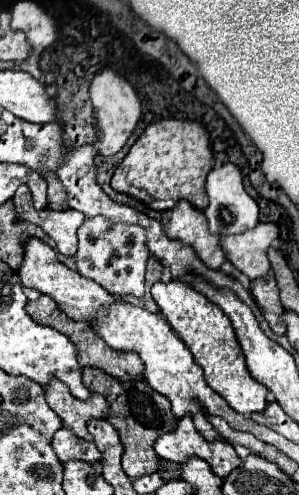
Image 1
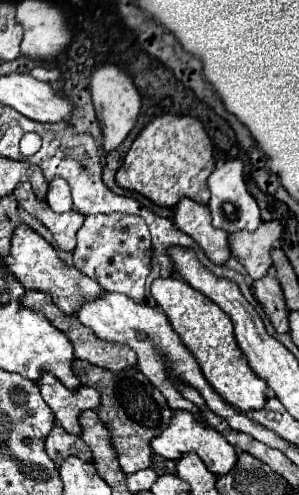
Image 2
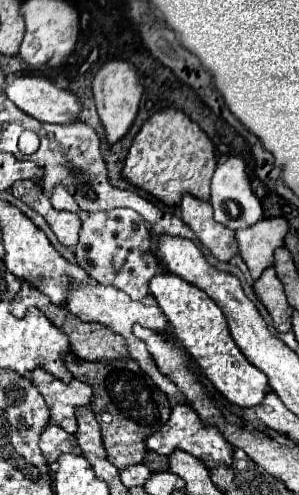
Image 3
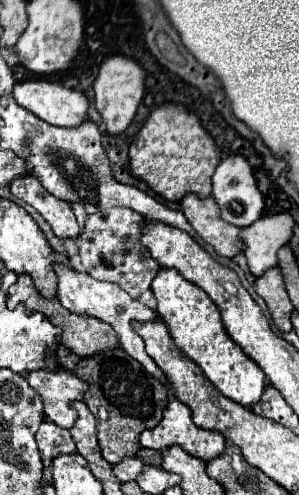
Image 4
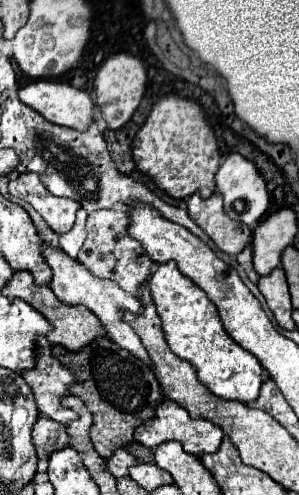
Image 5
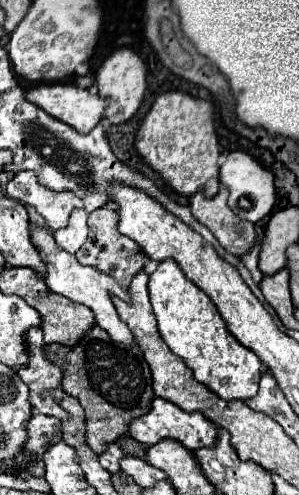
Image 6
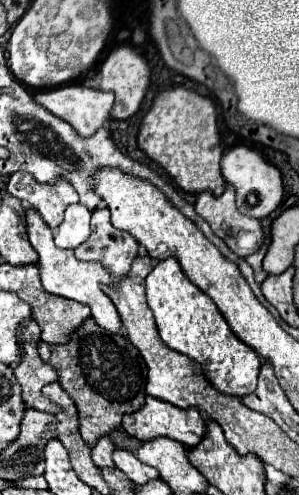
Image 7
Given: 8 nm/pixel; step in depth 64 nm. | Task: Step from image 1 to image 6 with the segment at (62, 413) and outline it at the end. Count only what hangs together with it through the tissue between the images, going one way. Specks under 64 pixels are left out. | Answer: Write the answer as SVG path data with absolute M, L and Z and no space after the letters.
M34 326L26 332L26 344L28 344L30 358L28 358L28 364L18 368L18 376L30 388L30 402L38 412L64 420L64 416L68 416L68 412L64 412L64 408L60 408L60 404L56 404L50 396L44 396L44 390L52 390L52 388L60 386L62 370L44 358L42 330L38 326Z

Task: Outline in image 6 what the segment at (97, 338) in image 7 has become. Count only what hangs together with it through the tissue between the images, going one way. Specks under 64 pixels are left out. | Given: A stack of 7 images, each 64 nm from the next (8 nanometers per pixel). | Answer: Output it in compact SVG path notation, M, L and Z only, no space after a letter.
M92 326L74 346L46 344L44 356L62 368L62 390L80 400L86 412L86 444L94 452L104 452L104 444L126 434L130 420L142 416L154 398L152 376L142 352L136 346L114 342L98 326Z

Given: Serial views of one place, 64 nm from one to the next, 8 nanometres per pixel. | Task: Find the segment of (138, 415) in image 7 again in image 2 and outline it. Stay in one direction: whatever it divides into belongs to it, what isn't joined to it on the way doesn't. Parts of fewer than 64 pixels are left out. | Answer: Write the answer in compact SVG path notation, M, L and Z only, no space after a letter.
M174 410L174 416L172 416L168 428L160 436L156 436L150 442L150 446L156 454L160 454L168 460L178 460L182 454L196 452L202 458L202 462L208 466L208 470L214 474L230 472L230 468L236 464L236 456L238 456L234 446L230 446L220 432L216 432L208 424L202 424L200 420L196 420L196 416L188 410Z

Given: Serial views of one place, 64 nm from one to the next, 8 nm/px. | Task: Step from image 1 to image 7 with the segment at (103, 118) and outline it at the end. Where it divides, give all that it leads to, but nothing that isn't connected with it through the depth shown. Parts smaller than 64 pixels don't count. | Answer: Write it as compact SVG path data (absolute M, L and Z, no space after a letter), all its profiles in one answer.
M130 46L114 48L100 66L100 90L116 94L112 118L126 120L134 116L150 84L150 66Z

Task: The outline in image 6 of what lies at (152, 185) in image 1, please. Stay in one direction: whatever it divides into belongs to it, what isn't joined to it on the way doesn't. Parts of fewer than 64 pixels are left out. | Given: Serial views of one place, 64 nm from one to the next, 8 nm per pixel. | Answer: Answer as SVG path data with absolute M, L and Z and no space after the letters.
M180 90L160 94L138 128L136 150L156 172L160 172L160 176L178 194L184 196L192 196L196 192L204 192L206 196L218 194L220 146L214 130L212 102L194 98Z

